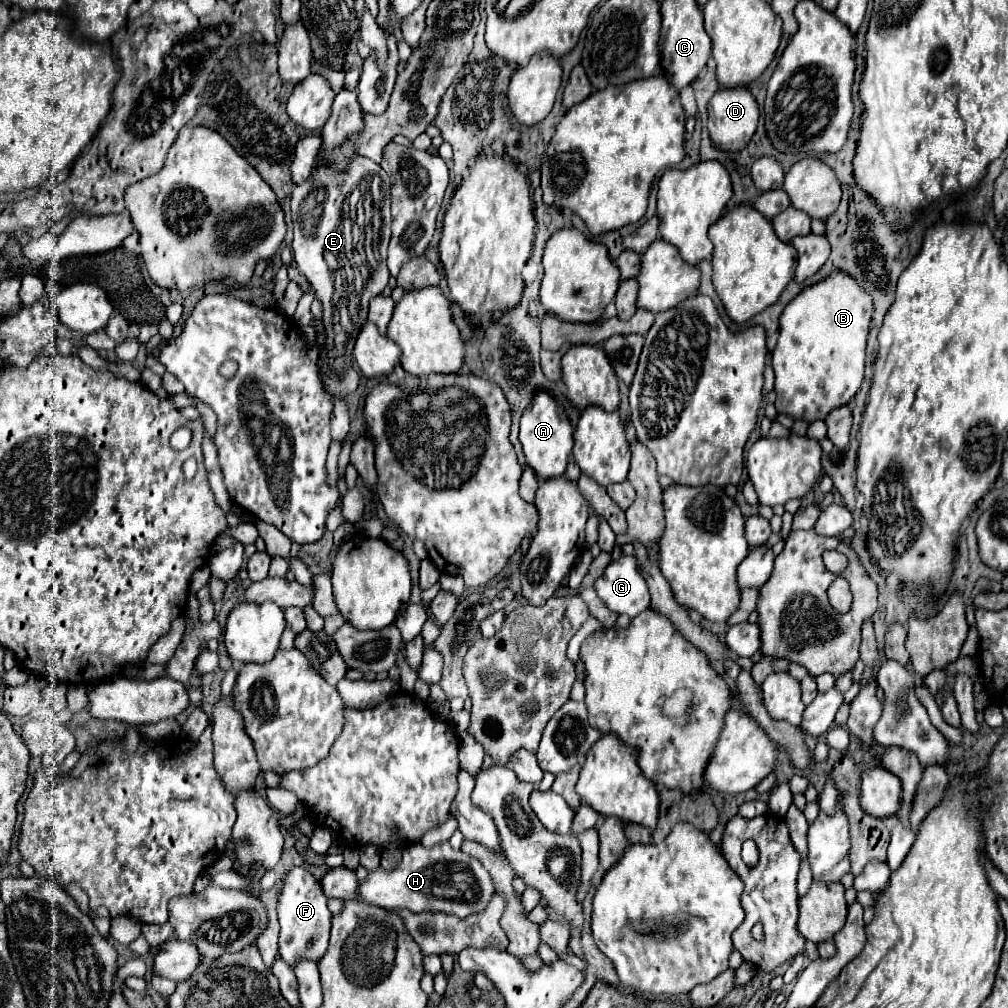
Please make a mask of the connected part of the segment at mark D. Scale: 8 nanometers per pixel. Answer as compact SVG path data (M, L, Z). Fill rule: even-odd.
M736 87L736 89L718 89L714 93L714 99L710 99L710 107L708 107L708 133L712 139L712 145L716 149L722 151L740 151L744 149L754 131L756 131L756 123L758 123L758 103L754 99L754 95L746 89L746 87Z

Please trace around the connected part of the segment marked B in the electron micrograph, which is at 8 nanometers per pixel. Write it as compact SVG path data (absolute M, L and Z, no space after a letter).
M834 273L820 283L806 287L786 305L780 315L780 337L772 353L778 413L814 423L826 419L836 407L850 403L864 379L870 319L870 297L864 295L850 275L842 273Z

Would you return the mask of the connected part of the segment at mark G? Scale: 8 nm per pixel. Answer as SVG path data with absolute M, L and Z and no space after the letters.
M620 557L612 561L604 575L594 585L598 597L618 615L634 619L650 607L650 591L636 567L634 557Z

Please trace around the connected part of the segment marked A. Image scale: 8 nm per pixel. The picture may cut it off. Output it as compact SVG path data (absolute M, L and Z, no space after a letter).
M538 393L530 407L530 415L522 415L520 419L520 443L526 455L526 463L534 469L540 479L560 477L566 471L568 457L572 453L572 425L564 413L560 413L560 405L548 393Z

